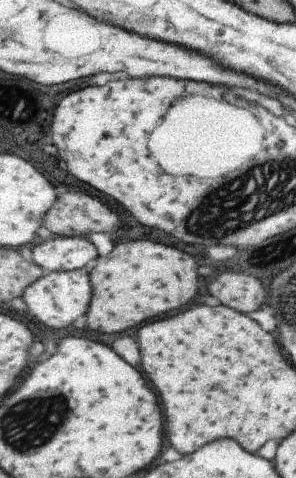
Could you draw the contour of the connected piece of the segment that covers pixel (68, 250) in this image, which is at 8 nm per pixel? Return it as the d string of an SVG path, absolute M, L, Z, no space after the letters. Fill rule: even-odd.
M58 237L36 245L33 260L46 272L74 271L95 264L99 254L88 237Z

